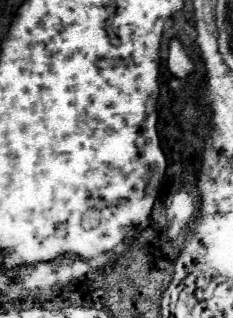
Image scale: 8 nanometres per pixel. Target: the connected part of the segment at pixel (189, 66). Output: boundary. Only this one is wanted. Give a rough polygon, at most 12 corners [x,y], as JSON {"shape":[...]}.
{"shape":[[176,38],[168,44],[166,66],[174,76],[186,78],[192,60]]}

